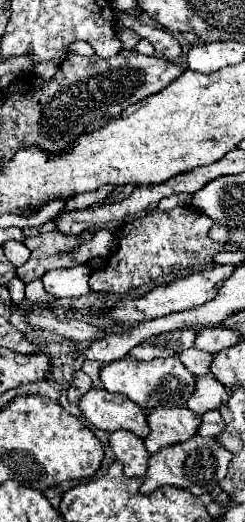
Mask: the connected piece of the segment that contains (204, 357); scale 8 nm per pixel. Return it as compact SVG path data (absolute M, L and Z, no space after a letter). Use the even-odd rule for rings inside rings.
M190 348L180 354L180 360L194 376L204 376L204 374L208 374L210 362L214 360L214 356L208 352L200 352L196 348Z

